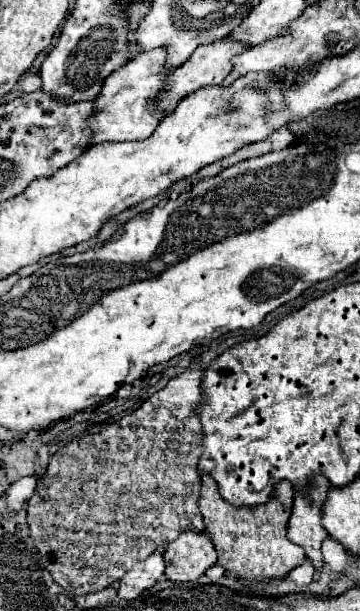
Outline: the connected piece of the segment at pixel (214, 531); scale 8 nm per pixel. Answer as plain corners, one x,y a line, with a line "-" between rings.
202,473
202,497
200,497
200,513
206,523
206,531
218,553
218,565
226,571
236,573
236,577
246,583
256,581
258,587
264,587
264,579
276,579
288,575
294,567
298,567
306,555
302,549
286,537
286,523
290,517
294,499
294,489
290,481
278,481
272,499
256,507
236,507
228,503
210,473

